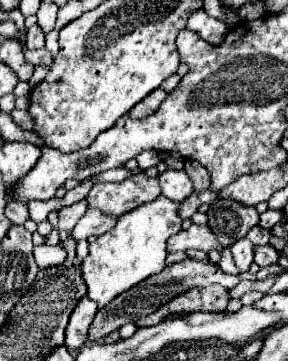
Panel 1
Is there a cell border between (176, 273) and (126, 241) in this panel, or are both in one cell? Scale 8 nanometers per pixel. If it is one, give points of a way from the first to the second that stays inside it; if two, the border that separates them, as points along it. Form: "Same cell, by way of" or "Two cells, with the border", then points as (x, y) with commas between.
Two cells, with the border (99, 308), (104, 308), (112, 299), (131, 289), (134, 285), (148, 280), (148, 277), (156, 276), (165, 266)

